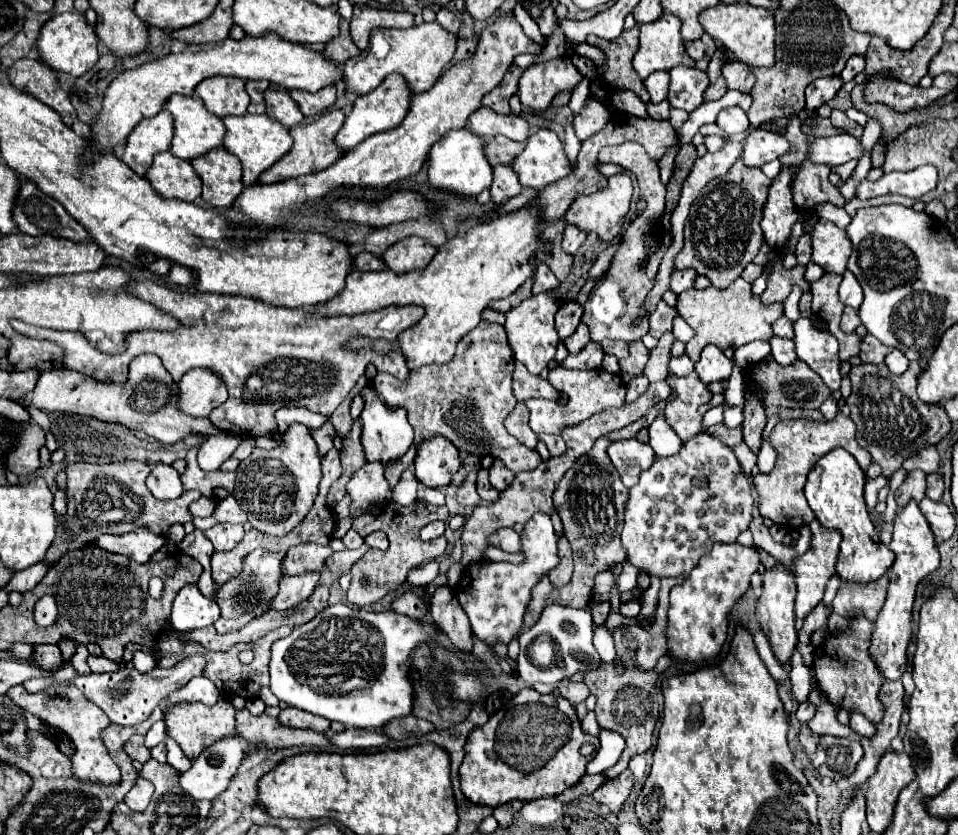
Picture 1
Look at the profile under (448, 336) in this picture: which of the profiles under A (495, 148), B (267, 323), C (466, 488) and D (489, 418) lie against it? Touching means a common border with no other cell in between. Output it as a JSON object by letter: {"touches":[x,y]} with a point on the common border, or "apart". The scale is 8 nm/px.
{"A":"apart","B":{"touches":[373,337]},"C":"apart","D":{"touches":[454,352]}}

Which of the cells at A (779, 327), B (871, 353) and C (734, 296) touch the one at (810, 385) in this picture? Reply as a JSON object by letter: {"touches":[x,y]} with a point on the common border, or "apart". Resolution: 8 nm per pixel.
{"A":"apart","B":"apart","C":"apart"}

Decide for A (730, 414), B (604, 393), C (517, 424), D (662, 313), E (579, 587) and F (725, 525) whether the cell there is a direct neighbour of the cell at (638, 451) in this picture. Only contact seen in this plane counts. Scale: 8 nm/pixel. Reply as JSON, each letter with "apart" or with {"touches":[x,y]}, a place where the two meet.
{"A":"apart","B":"apart","C":"apart","D":"apart","E":{"touches":[615,467]},"F":{"touches":[640,472]}}

